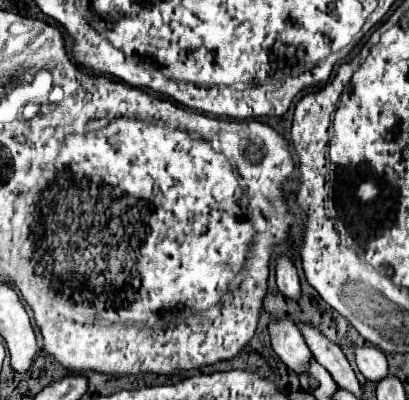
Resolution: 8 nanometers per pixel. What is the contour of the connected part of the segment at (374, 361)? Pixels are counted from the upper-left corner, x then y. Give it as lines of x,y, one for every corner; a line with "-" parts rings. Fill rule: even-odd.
373,346
355,348
355,362
357,362
359,372
361,372
369,382
375,382
375,384
377,384
379,380
383,380
383,378
389,374
385,354
383,354
379,348
373,348

